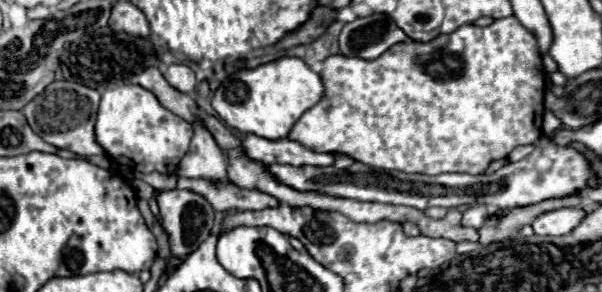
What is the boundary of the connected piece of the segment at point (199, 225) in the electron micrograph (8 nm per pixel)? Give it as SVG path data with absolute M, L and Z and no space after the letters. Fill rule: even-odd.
M190 190L160 192L158 206L160 206L162 228L170 242L170 256L166 258L166 272L170 274L184 262L184 256L190 256L192 252L196 252L196 248L208 238L208 234L214 226L214 210L206 198L202 198Z

